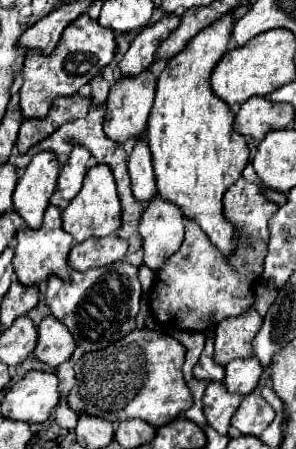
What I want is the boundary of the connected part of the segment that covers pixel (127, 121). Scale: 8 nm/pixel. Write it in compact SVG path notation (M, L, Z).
M142 72L136 78L122 78L116 86L112 86L108 96L108 112L104 118L104 132L110 140L122 146L126 140L130 138L138 140L144 134L148 114L154 102L154 86L156 86L156 80L150 72Z

